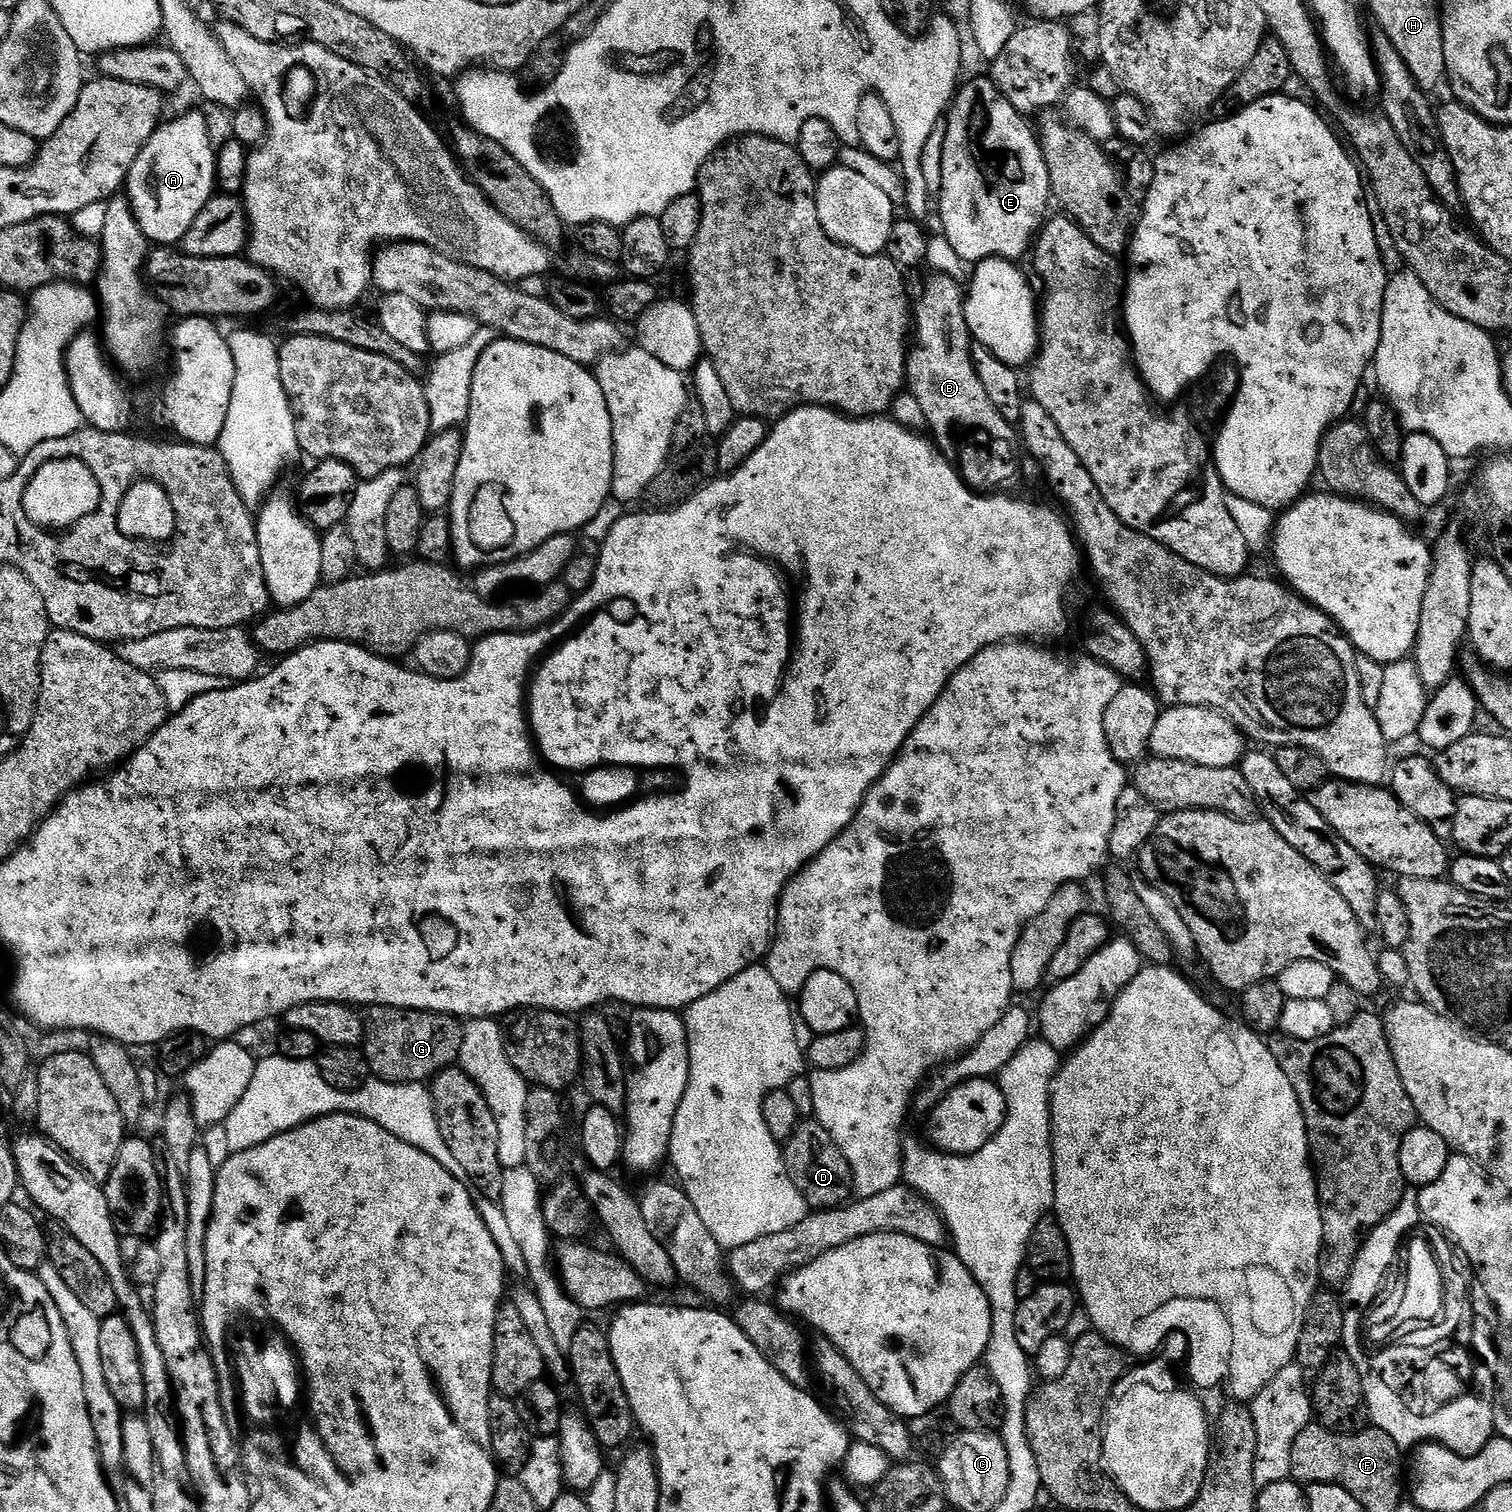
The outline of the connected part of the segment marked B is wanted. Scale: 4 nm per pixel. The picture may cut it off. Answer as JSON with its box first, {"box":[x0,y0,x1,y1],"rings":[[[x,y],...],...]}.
{"box":[906,274,1020,494],"rings":[[[939,274],[929,275],[929,280],[920,288],[920,293],[915,293],[914,303],[911,305],[912,318],[914,321],[914,339],[910,344],[908,354],[908,367],[906,369],[906,388],[912,393],[914,398],[918,398],[918,403],[922,406],[922,411],[926,414],[926,422],[928,423],[927,431],[930,433],[931,439],[934,441],[935,447],[949,460],[951,467],[960,473],[967,487],[975,490],[980,494],[996,494],[1001,490],[1008,490],[1012,483],[1016,480],[1016,475],[1020,472],[1020,460],[1016,457],[1016,432],[1013,425],[1006,418],[1002,418],[1002,414],[998,414],[998,410],[994,410],[994,402],[990,402],[990,398],[986,395],[986,390],[982,387],[982,382],[978,382],[978,374],[974,370],[972,362],[972,346],[973,339],[968,331],[968,323],[964,317],[965,293],[962,291],[961,285],[949,276]]]}

